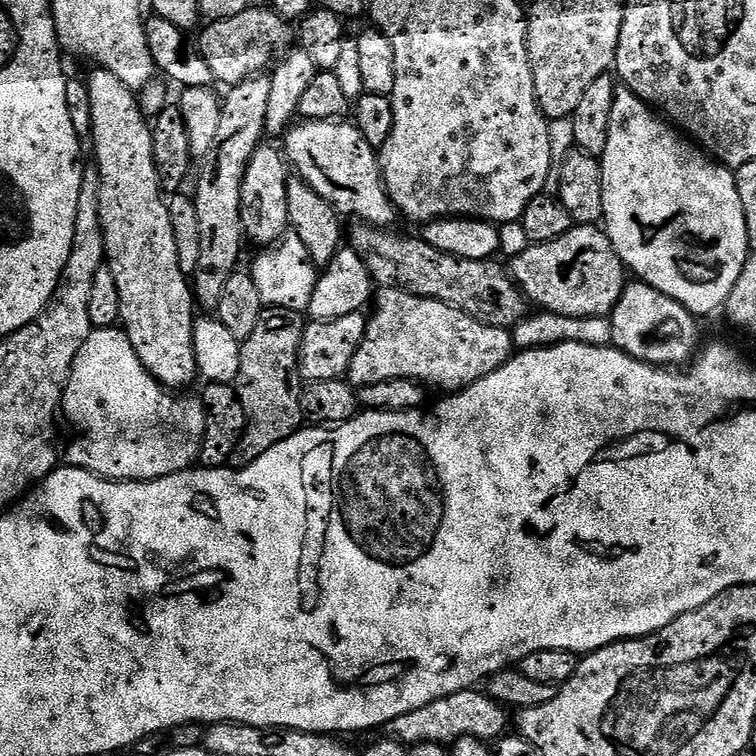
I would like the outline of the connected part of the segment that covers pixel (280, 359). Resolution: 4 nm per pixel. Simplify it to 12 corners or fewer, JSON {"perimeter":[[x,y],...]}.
{"perimeter":[[265,307],[240,345],[235,469],[299,432],[305,317]]}

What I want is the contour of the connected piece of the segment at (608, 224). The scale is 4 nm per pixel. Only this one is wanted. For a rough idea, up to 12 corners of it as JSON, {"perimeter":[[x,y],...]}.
{"perimeter":[[623,86],[602,224],[697,318],[750,255],[735,175]]}

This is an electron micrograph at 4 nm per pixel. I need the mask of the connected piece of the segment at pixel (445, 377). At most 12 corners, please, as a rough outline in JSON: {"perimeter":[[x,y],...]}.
{"perimeter":[[397,288],[346,379],[455,394],[513,355],[509,329]]}

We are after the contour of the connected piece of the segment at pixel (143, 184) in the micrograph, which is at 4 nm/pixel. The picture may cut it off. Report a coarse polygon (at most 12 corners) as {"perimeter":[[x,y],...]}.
{"perimeter":[[110,70],[87,77],[120,324],[159,384],[197,379],[152,129]]}

